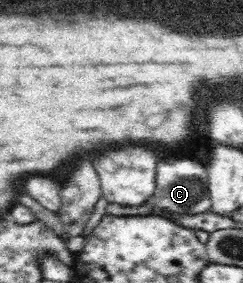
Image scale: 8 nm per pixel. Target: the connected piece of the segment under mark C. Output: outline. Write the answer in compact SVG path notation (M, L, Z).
M184 155L172 159L160 159L155 165L155 190L138 207L122 209L122 215L152 215L176 217L176 215L208 215L210 201L206 190L207 168L195 159Z

